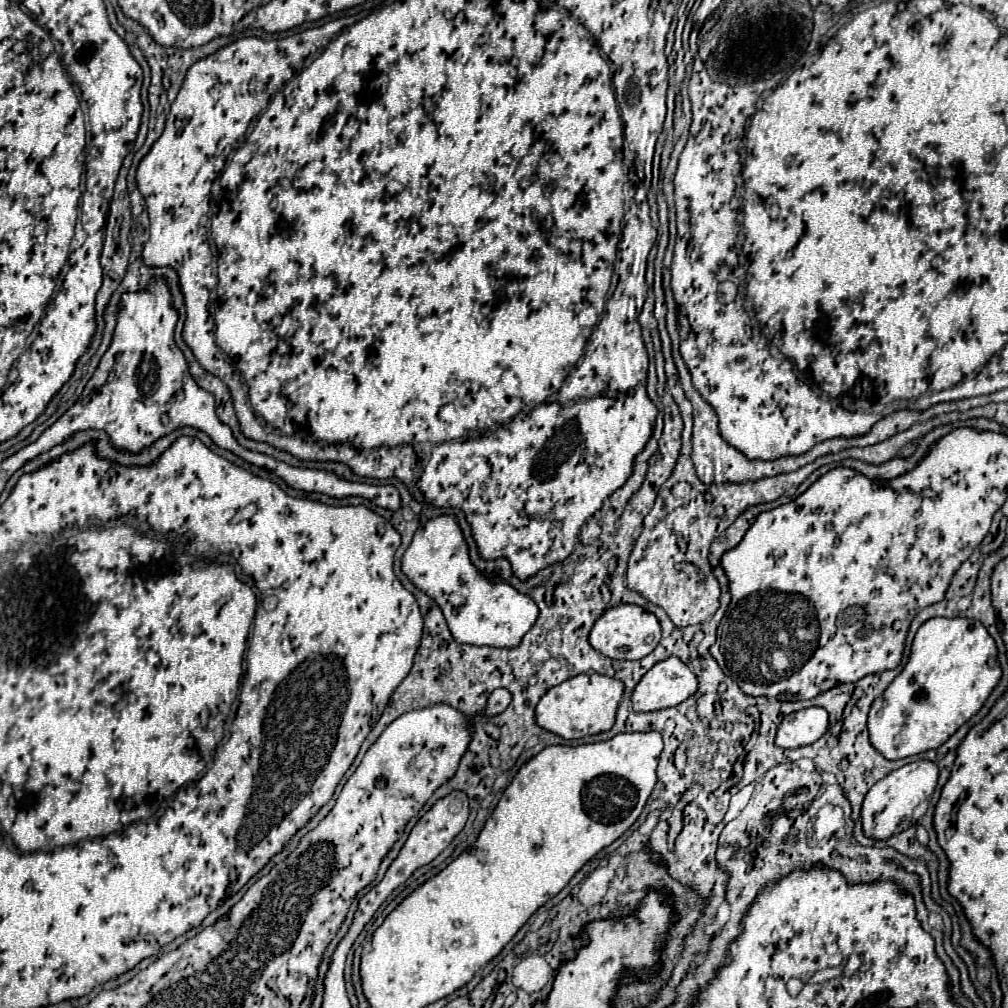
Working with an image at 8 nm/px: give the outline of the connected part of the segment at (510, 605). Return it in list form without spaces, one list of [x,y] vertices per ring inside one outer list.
[[[439,516],[423,524],[413,536],[401,568],[419,590],[427,592],[439,604],[459,644],[513,648],[521,644],[523,636],[537,622],[539,608],[531,596],[517,592],[501,580],[487,580],[487,576],[475,572],[461,528],[453,516]]]

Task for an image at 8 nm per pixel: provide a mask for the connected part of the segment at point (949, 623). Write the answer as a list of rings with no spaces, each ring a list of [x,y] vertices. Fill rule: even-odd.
[[[927,620],[915,634],[911,656],[903,672],[871,706],[867,722],[871,744],[887,760],[901,760],[939,748],[959,730],[959,726],[983,708],[1001,676],[997,644],[979,620]]]

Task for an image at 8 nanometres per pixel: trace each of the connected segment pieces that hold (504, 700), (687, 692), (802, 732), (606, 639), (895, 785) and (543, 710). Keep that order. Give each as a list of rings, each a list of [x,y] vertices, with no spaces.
[[[497,688],[487,700],[483,716],[497,716],[497,714],[501,714],[509,706],[509,702],[511,702],[511,694],[505,688]]]
[[[671,656],[655,664],[655,668],[651,668],[651,672],[635,686],[631,698],[633,710],[653,712],[677,706],[697,692],[697,684],[695,672],[679,658]]]
[[[805,708],[789,714],[779,726],[775,744],[781,748],[801,748],[817,742],[829,728],[825,708]]]
[[[621,604],[603,612],[603,616],[595,622],[589,642],[591,646],[607,658],[613,660],[641,660],[655,650],[661,640],[661,624],[657,616],[635,604]]]
[[[915,760],[891,772],[883,780],[879,780],[871,788],[871,792],[867,792],[865,802],[863,802],[861,820],[863,820],[865,836],[875,838],[875,840],[885,840],[885,838],[891,838],[893,834],[907,830],[911,826],[913,810],[935,792],[937,780],[939,780],[939,768],[931,760]]]
[[[587,672],[573,676],[571,680],[565,680],[563,684],[551,688],[537,704],[537,724],[561,738],[573,740],[573,738],[583,738],[589,734],[599,734],[605,730],[611,730],[615,724],[615,714],[617,706],[623,696],[623,682],[605,674],[597,672]]]

